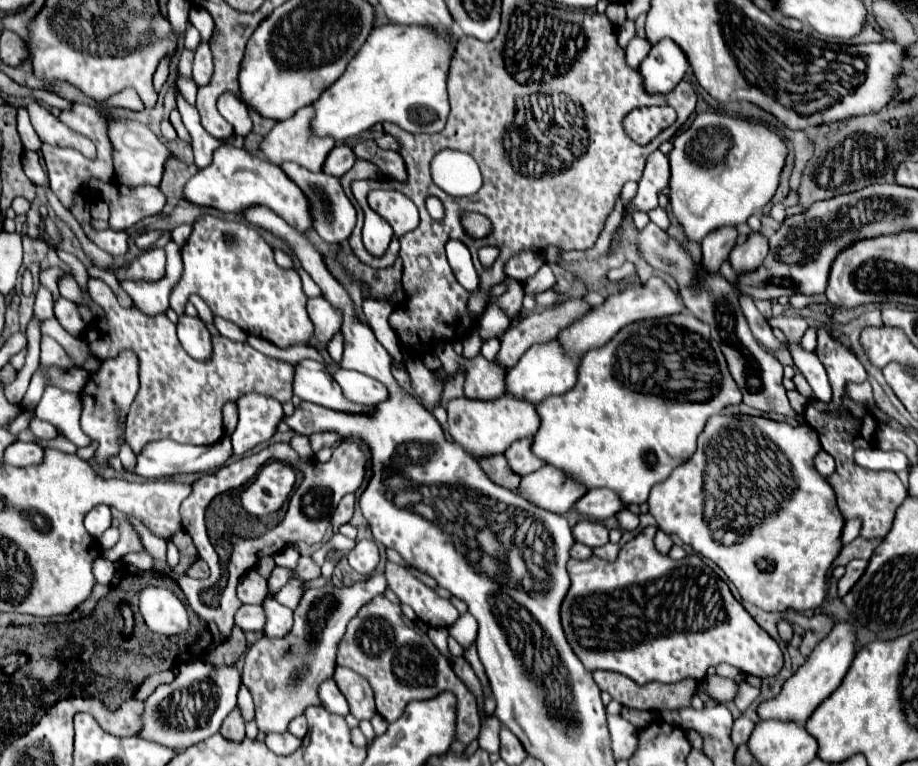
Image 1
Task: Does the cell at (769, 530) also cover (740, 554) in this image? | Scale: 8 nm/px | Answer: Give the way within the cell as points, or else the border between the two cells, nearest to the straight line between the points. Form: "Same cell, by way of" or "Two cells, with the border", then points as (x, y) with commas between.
Same cell, by way of (763, 544)

